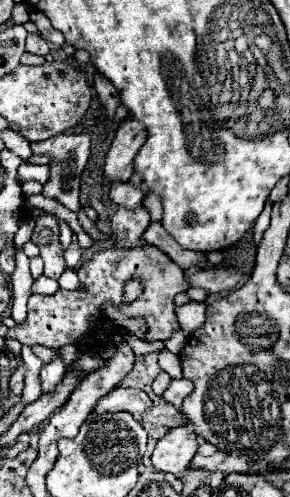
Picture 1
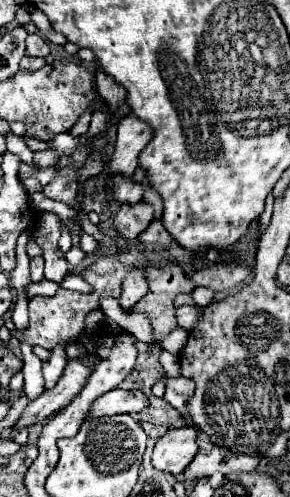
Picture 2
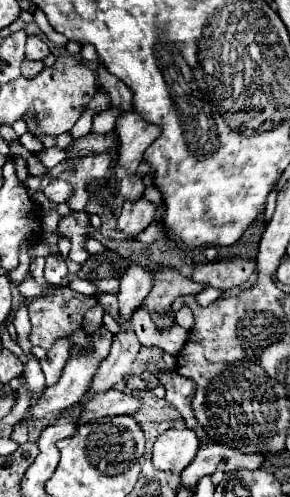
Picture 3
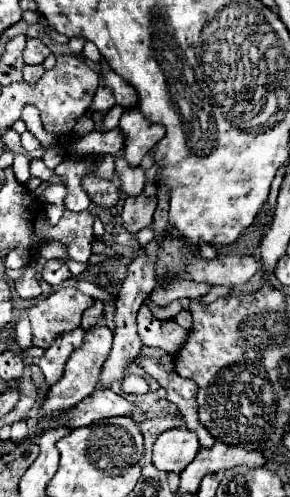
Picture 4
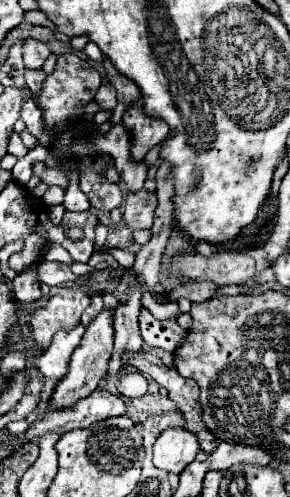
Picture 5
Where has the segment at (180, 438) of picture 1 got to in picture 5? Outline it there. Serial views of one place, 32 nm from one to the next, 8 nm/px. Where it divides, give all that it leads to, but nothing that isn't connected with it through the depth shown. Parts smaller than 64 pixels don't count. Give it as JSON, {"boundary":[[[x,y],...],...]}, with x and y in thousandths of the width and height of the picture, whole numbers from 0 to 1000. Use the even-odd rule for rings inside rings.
{"boundary":[[[579,861],[531,889],[531,938],[621,954],[676,922],[683,905],[676,873],[641,861]]]}

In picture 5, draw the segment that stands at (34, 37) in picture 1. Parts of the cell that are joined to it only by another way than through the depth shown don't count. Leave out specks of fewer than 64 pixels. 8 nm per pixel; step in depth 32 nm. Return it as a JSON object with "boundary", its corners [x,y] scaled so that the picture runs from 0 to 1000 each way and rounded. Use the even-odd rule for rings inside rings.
{"boundary":[[[97,76],[97,80],[83,80],[76,113],[83,113],[83,133],[97,141],[138,141],[152,133],[159,117],[172,113],[172,97],[152,85]]]}

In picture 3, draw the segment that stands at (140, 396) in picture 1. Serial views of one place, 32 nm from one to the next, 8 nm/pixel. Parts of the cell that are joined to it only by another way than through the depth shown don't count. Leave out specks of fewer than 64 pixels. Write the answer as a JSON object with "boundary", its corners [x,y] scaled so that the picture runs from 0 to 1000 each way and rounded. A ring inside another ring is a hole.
{"boundary":[[[372,785],[345,789],[324,801],[310,801],[290,821],[276,821],[269,853],[303,853],[317,845],[345,845],[359,837],[414,837],[414,833],[462,833],[483,821],[483,805],[448,801],[428,789]]]}

